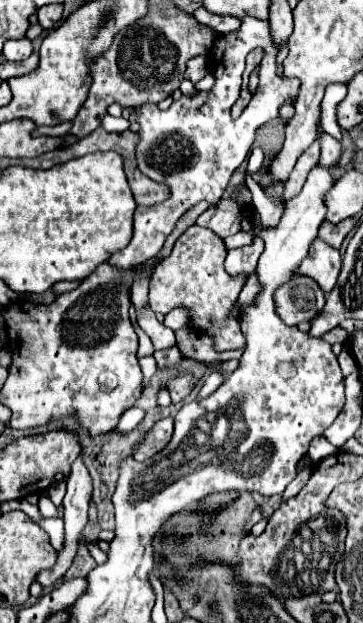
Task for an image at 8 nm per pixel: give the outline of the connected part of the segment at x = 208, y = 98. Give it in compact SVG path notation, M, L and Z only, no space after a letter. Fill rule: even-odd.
M243 18L239 30L223 36L219 34L213 42L209 64L215 76L215 84L209 92L181 96L167 110L159 110L157 104L143 104L133 108L139 122L139 144L135 148L137 168L147 178L169 186L171 194L161 204L135 210L133 238L123 250L111 254L111 266L119 270L141 266L161 250L165 238L171 234L175 222L185 210L201 200L207 200L209 206L219 204L231 174L243 164L253 146L257 126L265 126L267 122L275 120L279 116L279 106L289 96L297 96L299 82L295 82L295 78L291 80L277 76L278 51L269 32L268 20ZM253 48L263 48L264 51L263 70L259 70L259 86L251 98L251 104L237 120L233 120L231 106L239 98L245 58Z

